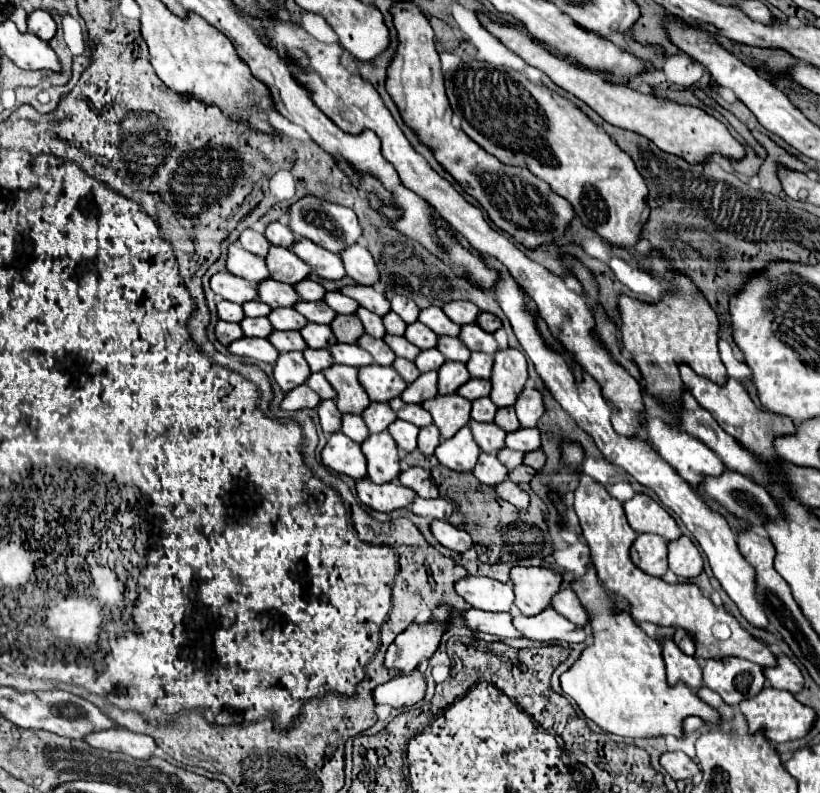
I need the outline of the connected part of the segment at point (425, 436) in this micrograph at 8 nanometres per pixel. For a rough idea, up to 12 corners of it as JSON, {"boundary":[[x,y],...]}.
{"boundary":[[435,425],[419,429],[417,447],[423,455],[433,455],[441,443]]}

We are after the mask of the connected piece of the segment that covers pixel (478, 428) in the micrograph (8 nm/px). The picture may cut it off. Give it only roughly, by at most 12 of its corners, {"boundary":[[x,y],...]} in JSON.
{"boundary":[[469,421],[481,451],[505,447],[505,431],[495,423]]}

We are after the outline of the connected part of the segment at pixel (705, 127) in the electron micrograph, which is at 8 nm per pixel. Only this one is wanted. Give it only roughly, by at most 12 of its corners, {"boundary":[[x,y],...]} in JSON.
{"boundary":[[479,21],[611,125],[701,163],[743,147],[703,109],[663,101]]}

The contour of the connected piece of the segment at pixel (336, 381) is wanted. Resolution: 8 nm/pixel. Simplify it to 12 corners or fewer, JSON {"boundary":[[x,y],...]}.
{"boundary":[[335,363],[323,375],[341,413],[361,413],[369,397],[355,367]]}

